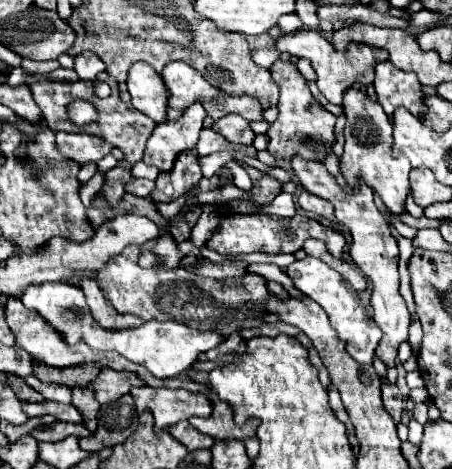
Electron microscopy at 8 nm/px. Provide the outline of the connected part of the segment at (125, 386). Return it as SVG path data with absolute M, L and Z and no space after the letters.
M103 368L99 376L91 382L91 390L95 392L95 398L99 404L113 402L127 394L133 386L141 386L141 378L133 372L115 372L111 368Z

